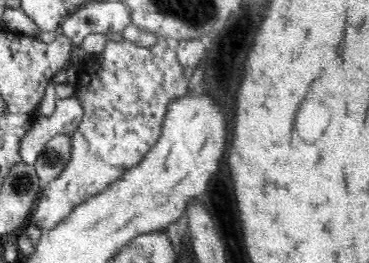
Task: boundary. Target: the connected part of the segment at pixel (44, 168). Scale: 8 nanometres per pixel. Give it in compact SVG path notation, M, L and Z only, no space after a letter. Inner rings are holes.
M68 134L55 135L45 143L34 165L42 188L62 173L70 159L70 151L71 135Z

